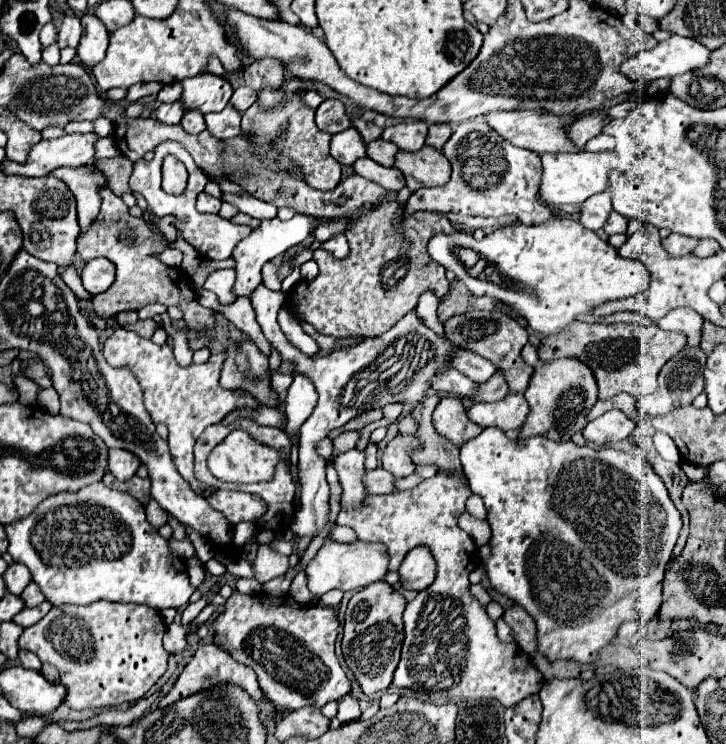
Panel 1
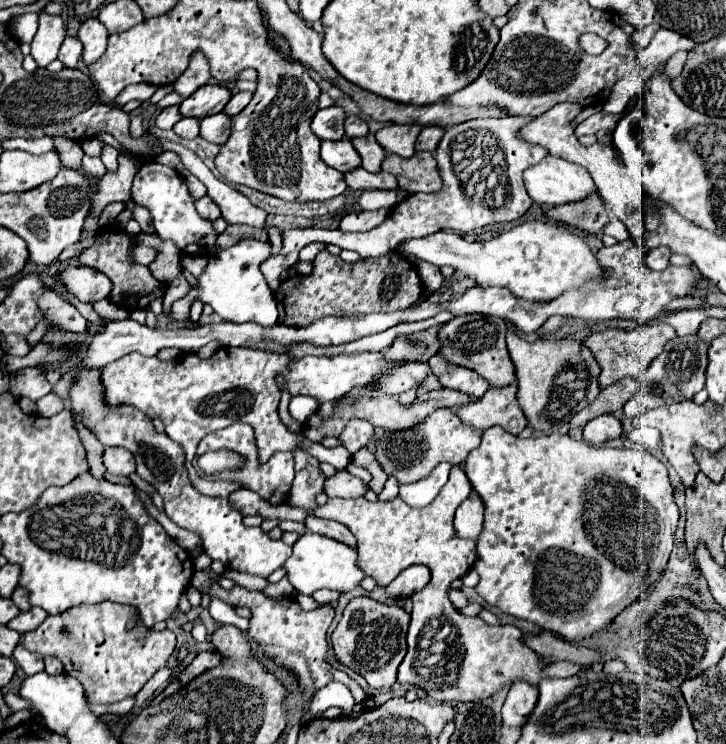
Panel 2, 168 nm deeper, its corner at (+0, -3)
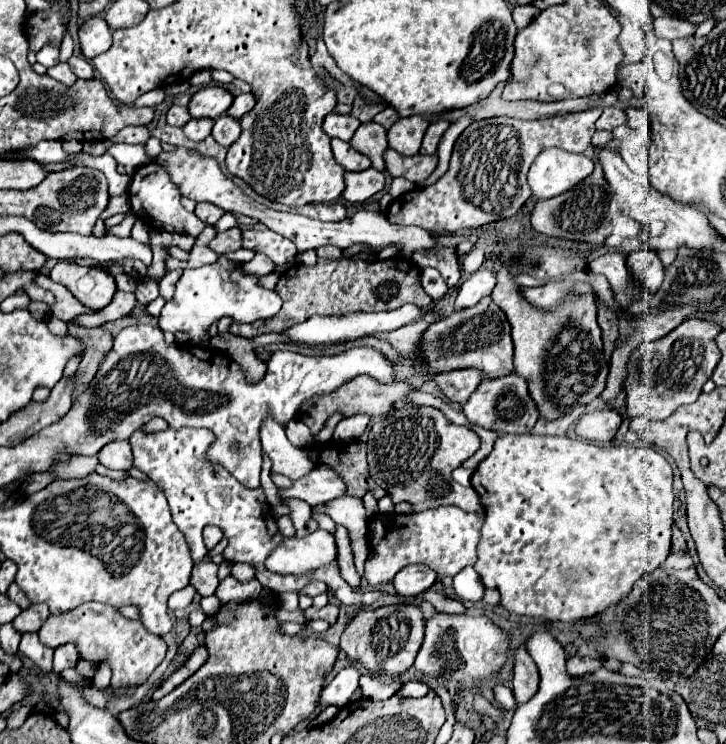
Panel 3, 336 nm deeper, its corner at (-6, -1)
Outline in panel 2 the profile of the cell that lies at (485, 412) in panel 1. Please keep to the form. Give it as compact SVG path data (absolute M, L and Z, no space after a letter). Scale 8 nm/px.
M516 384L488 388L480 400L460 406L458 418L476 430L502 426L506 432L518 436L528 426L528 420L516 400L516 390Z

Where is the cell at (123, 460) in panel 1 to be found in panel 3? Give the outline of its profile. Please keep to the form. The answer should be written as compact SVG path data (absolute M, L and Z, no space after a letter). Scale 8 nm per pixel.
M126 440L106 444L98 452L98 458L100 458L100 464L104 464L106 468L112 468L112 470L130 470L134 466L132 464L132 458L134 458L132 448Z

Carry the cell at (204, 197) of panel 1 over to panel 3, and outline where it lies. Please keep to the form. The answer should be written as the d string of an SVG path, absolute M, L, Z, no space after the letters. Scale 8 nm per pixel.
M200 202L200 204L196 206L194 214L196 214L202 222L206 222L206 224L216 224L216 222L222 218L224 210L218 208L218 206L214 206L214 204L210 204L210 202Z

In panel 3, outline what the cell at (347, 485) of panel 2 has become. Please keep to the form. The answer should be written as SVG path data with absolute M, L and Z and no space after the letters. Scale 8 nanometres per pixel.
M316 466L308 476L296 480L290 490L280 490L280 498L300 498L310 506L346 496L346 482L330 466Z

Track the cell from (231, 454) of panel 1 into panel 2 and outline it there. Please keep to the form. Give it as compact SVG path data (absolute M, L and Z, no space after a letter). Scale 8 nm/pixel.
M208 452L208 454L198 458L198 466L206 474L218 474L218 472L222 472L226 468L236 468L240 464L242 464L240 456L230 454L230 452Z

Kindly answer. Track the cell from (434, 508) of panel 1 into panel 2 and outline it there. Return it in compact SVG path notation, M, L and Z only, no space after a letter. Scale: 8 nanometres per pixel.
M454 466L440 494L424 508L410 508L400 498L394 498L390 502L368 502L364 498L332 498L324 506L306 510L288 504L272 506L250 490L232 492L230 502L244 516L260 514L262 518L296 522L304 522L308 516L316 516L344 524L358 540L358 568L366 576L374 578L376 586L386 587L404 568L412 564L428 566L432 578L426 588L416 594L414 614L408 630L408 654L400 664L398 680L418 686L436 702L482 700L498 692L508 682L528 680L536 686L542 676L570 678L578 674L582 666L574 662L556 662L542 668L538 654L524 644L524 636L516 626L488 626L478 616L462 616L450 604L446 596L450 582L466 574L476 560L476 540L458 538L452 526L458 504L464 502L470 492L470 480L460 470L460 466Z

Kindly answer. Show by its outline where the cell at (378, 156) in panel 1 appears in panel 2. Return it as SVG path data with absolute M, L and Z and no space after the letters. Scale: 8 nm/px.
M366 134L362 138L350 138L358 154L362 156L362 168L368 172L380 172L380 164L386 156L384 148L376 142L374 134Z

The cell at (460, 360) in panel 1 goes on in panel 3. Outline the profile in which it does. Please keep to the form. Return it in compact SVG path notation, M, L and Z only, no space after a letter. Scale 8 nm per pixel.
M462 368L462 370L450 370L450 372L436 374L434 380L440 386L440 390L446 394L446 398L450 398L452 402L464 404L472 396L472 392L480 386L484 376L480 370Z

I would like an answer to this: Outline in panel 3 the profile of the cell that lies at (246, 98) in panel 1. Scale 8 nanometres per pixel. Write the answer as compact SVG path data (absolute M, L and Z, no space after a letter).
M238 94L238 96L234 98L234 102L232 102L232 106L228 108L226 114L232 116L232 118L242 118L254 104L256 104L254 94Z

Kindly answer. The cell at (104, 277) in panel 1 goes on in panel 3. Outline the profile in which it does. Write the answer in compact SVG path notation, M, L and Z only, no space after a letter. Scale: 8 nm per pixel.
M58 262L48 276L66 286L84 306L92 310L102 310L108 306L118 290L114 276L106 274L106 270L100 266L92 268L72 262Z

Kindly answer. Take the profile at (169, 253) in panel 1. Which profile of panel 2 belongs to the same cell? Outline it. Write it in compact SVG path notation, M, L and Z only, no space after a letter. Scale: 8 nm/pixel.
M132 246L130 248L130 254L132 254L132 258L136 260L136 262L140 262L140 264L150 264L154 258L156 258L156 252L152 250L152 248L146 248L146 246Z

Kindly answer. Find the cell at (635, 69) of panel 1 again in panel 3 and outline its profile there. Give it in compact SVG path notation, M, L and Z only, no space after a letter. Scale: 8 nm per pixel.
M666 16L654 18L654 28L658 38L668 38L668 40L688 38L688 36L694 36L696 32L696 26L692 26L690 22L682 22L676 18L666 18Z

